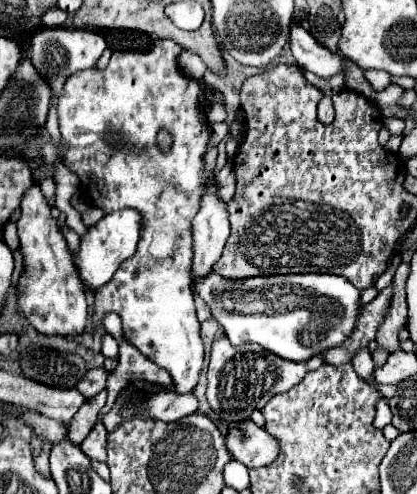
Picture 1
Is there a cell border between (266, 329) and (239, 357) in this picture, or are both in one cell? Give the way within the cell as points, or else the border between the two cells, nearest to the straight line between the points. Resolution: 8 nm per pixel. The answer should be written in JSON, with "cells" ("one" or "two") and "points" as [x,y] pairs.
{"cells":"two","points":[[223,334],[234,347],[240,347],[244,343],[258,344],[269,350],[269,352],[291,362],[306,362],[313,356],[321,355]]}

